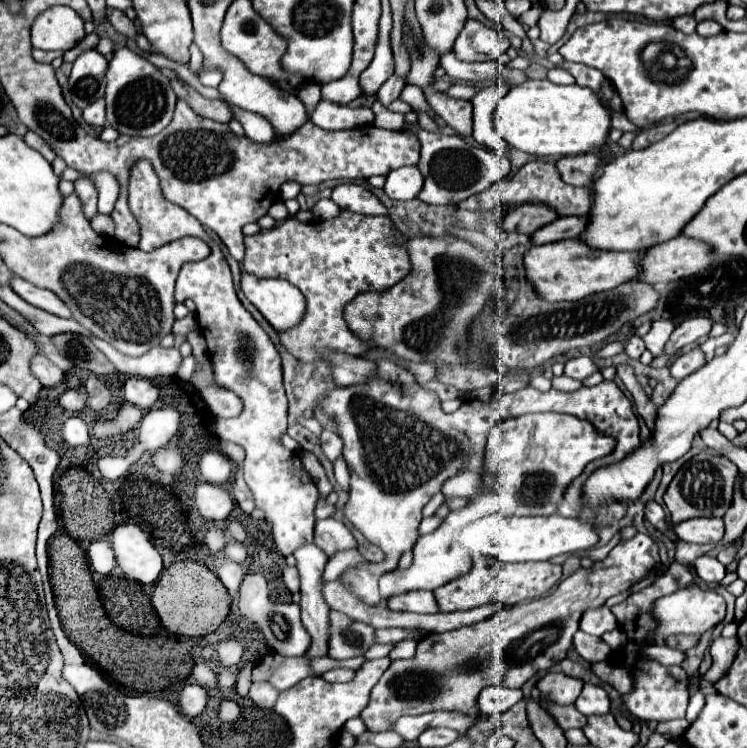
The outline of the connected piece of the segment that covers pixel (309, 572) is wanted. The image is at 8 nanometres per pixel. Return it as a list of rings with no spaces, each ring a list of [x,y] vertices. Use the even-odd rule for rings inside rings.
[[[305,543],[301,545],[295,553],[293,553],[295,561],[297,561],[297,569],[301,575],[301,621],[305,625],[305,629],[311,633],[311,647],[307,657],[325,657],[327,655],[327,639],[329,639],[329,607],[325,607],[325,599],[321,595],[323,589],[323,571],[325,565],[329,561],[329,557],[325,555],[325,551],[321,551],[321,547],[317,547],[315,543]]]

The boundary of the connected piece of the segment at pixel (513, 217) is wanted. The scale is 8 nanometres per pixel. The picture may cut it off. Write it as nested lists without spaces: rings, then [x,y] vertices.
[[[525,203],[525,205],[519,205],[511,211],[507,211],[505,219],[503,219],[503,229],[505,231],[515,231],[515,233],[533,233],[535,229],[551,223],[553,219],[557,219],[555,211],[547,209],[545,205],[531,205],[531,203]]]

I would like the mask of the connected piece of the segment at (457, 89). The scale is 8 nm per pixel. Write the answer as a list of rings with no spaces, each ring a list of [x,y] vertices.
[[[451,85],[451,87],[445,91],[445,95],[453,97],[453,99],[471,99],[477,91],[479,91],[479,89],[469,87],[469,85]]]

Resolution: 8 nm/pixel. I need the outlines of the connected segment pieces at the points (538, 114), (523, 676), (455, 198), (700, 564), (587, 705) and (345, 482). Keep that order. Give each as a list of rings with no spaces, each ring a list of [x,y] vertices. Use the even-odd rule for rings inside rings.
[[[547,79],[511,89],[495,109],[497,133],[515,149],[537,157],[575,157],[601,151],[611,131],[611,109],[595,91],[579,85],[555,85]]]
[[[637,533],[635,537],[617,543],[605,561],[597,561],[591,569],[575,571],[543,599],[501,609],[491,619],[469,627],[425,635],[411,659],[399,659],[389,665],[379,683],[371,689],[369,705],[359,717],[369,731],[389,731],[393,721],[401,715],[421,715],[427,711],[479,715],[477,697],[483,687],[521,687],[533,675],[563,661],[573,635],[579,629],[583,611],[601,607],[609,597],[655,575],[659,565],[657,543],[649,535]]]
[[[409,123],[409,129],[421,141],[421,161],[417,167],[421,169],[421,173],[425,177],[425,185],[419,193],[419,199],[423,203],[457,205],[459,201],[489,189],[493,183],[497,183],[509,175],[511,163],[501,153],[489,151],[483,147],[471,147],[467,141],[463,141],[461,137],[455,137],[455,135],[431,133],[417,123]]]
[[[713,555],[699,557],[695,561],[695,571],[697,571],[697,577],[705,583],[719,583],[725,577],[725,565],[721,565]]]
[[[585,683],[579,699],[575,701],[575,707],[583,715],[599,715],[599,713],[609,713],[609,697],[601,685]]]
[[[339,457],[335,461],[335,479],[345,491],[349,491],[349,471],[347,471],[347,465],[345,465],[343,457]]]

